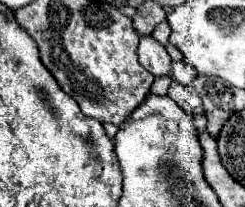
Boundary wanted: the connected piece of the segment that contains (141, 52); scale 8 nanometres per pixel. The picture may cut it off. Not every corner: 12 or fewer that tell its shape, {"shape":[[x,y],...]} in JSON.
{"shape":[[152,36],[140,38],[138,60],[154,76],[170,76],[170,56]]}

